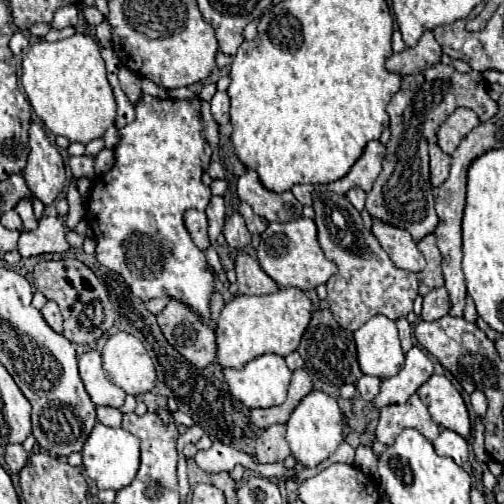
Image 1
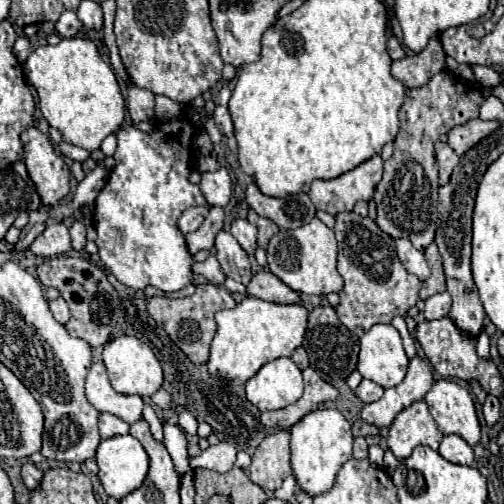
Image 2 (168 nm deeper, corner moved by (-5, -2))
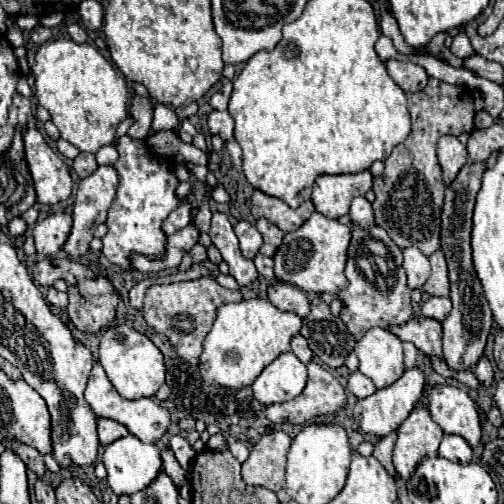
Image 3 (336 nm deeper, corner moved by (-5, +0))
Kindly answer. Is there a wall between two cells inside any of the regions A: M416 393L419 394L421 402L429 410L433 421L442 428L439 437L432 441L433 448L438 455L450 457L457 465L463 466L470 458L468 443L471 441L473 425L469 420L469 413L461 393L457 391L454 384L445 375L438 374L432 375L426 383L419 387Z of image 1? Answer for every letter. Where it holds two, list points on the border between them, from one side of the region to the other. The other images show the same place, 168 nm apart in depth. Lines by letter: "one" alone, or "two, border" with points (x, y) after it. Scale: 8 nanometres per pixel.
A: two, border (442, 428), (454, 430), (468, 441)

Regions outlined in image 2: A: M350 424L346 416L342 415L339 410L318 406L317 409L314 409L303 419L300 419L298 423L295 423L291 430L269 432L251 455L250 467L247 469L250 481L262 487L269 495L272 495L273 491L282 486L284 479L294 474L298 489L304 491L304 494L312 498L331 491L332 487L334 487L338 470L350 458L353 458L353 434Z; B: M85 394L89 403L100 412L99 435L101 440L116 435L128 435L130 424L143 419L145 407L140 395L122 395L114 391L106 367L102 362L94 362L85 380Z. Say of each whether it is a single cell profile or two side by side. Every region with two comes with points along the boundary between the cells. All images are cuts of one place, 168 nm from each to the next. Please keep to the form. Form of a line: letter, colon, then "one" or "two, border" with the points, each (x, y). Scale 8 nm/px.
A: two, border (289, 430), (288, 446), (292, 473)
B: two, border (101, 412), (110, 412), (129, 424)

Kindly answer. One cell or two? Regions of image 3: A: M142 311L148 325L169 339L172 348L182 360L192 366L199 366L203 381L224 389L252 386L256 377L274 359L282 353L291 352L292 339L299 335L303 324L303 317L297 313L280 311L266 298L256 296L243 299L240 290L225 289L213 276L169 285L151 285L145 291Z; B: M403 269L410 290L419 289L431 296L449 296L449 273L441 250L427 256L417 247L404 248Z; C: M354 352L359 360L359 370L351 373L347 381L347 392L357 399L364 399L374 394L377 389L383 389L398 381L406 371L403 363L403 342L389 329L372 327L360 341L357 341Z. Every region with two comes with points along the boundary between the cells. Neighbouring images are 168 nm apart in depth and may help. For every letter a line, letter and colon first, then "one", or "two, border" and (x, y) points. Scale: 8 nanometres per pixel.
A: two, border (243, 299), (225, 301), (216, 310), (211, 328), (203, 339), (198, 364)
B: two, border (429, 256), (430, 273), (419, 288)
C: two, border (358, 370), (368, 378), (377, 388)

